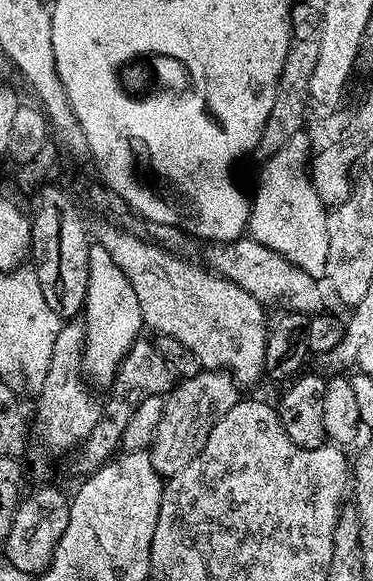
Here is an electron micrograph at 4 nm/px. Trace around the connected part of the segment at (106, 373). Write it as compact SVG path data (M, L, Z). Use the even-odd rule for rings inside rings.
M97 247L90 258L90 282L88 283L88 293L84 299L82 323L84 326L84 375L90 378L93 385L111 385L118 366L124 361L124 355L141 335L144 319L142 310L138 310L138 297L134 294L134 286L130 286L126 274L122 274L122 270L113 262L105 248Z

